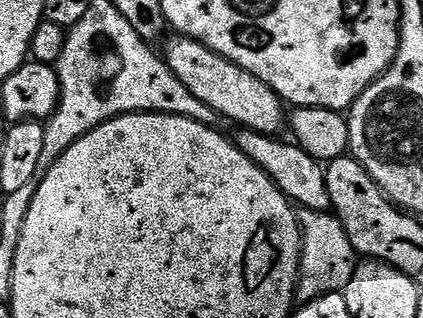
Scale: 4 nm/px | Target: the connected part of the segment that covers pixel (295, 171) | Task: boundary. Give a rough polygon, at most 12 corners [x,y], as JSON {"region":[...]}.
{"region":[[231,140],[294,206],[330,208],[326,166],[292,140]]}

